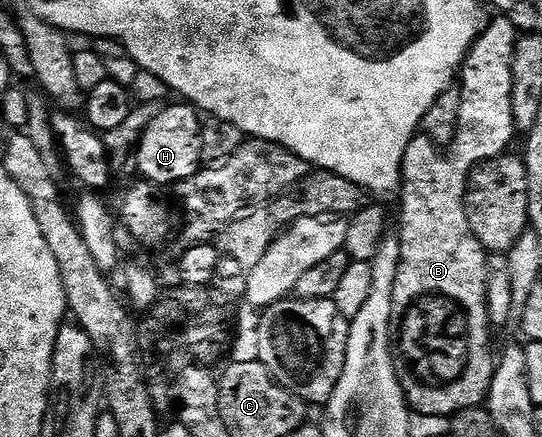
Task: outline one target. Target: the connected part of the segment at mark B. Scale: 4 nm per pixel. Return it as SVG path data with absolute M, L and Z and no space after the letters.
M493 16L493 19L488 19L487 25L482 29L481 34L475 40L473 47L469 49L469 55L466 56L464 62L461 63L461 69L459 71L459 89L461 92L461 103L459 104L459 120L457 121L457 131L453 137L452 142L449 143L447 148L438 148L431 139L424 136L415 136L407 144L405 149L405 159L401 165L401 189L399 191L399 199L401 198L401 230L399 229L399 237L401 239L401 263L399 264L399 272L395 276L395 288L393 289L393 321L391 323L392 329L395 331L395 365L397 368L397 376L401 379L401 390L405 393L405 401L410 411L426 414L427 416L439 416L443 419L448 419L450 416L457 414L461 410L472 410L480 407L482 403L488 399L489 389L491 388L491 380L493 379L493 371L495 369L495 354L493 358L493 350L489 347L489 330L491 331L491 323L489 320L489 305L487 304L487 284L489 283L489 264L487 261L487 251L479 244L479 240L475 236L475 232L471 232L471 224L467 220L465 215L465 185L469 183L469 173L481 163L491 160L492 158L499 158L502 154L506 153L510 149L509 146L513 142L513 134L518 133L517 125L513 119L513 113L511 112L511 88L513 87L513 81L511 80L511 68L513 67L513 61L515 60L515 48L517 47L517 40L519 37L519 31L516 26L513 25L511 20L500 16Z

